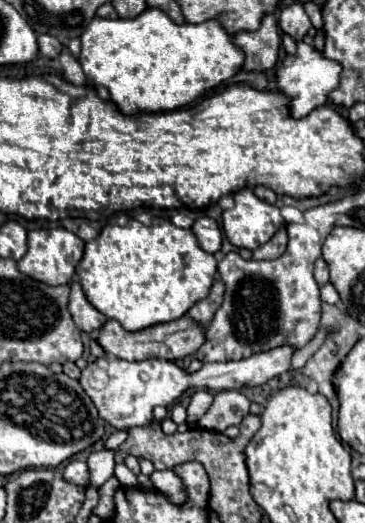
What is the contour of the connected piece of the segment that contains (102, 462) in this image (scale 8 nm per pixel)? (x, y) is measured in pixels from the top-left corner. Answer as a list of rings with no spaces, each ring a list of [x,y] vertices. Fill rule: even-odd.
[[[94,451],[90,453],[90,457],[86,459],[88,471],[90,471],[90,487],[100,489],[114,473],[114,451]]]

